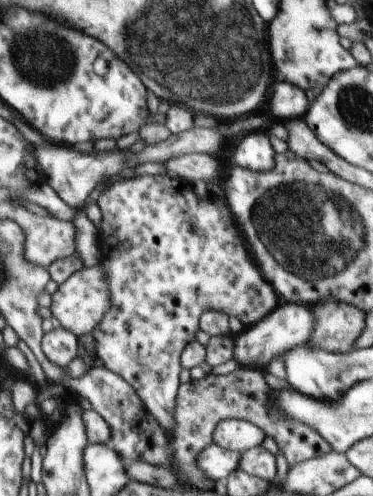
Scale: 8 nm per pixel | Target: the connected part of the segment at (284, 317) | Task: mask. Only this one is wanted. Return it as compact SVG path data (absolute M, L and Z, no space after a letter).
M284 302L277 311L273 311L260 323L253 324L239 333L234 360L238 367L266 370L272 360L284 356L291 348L310 343L315 327L316 321L311 306Z

